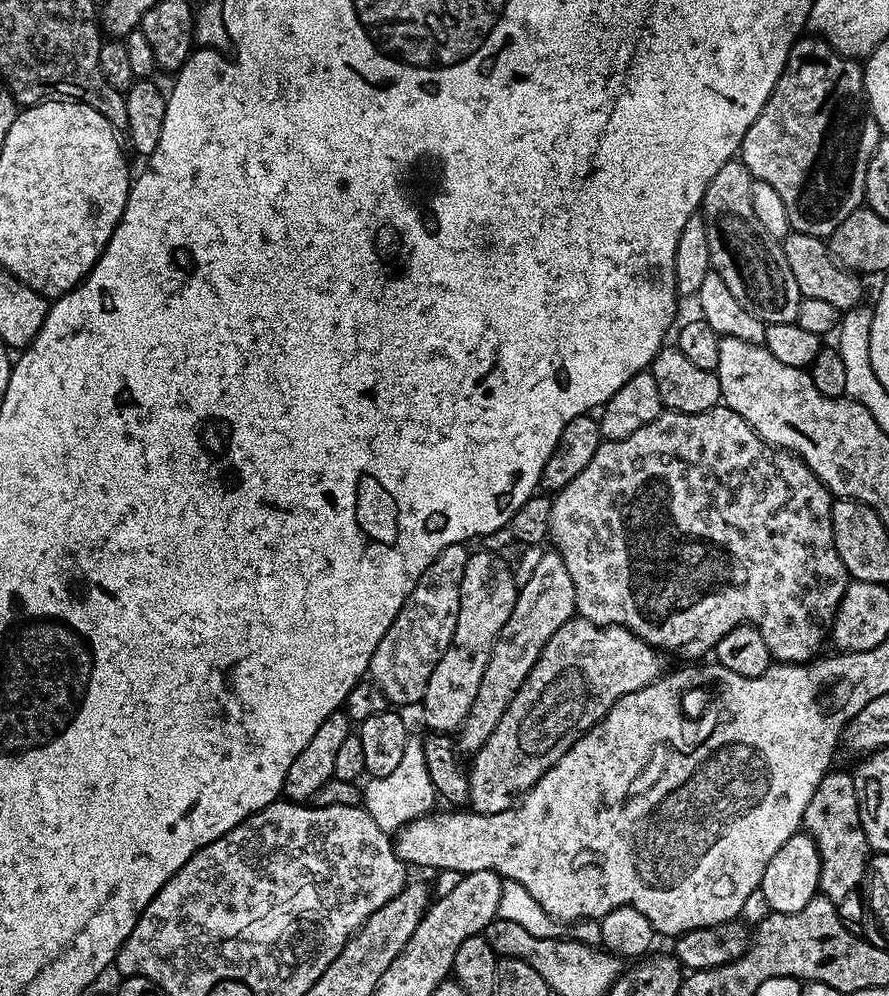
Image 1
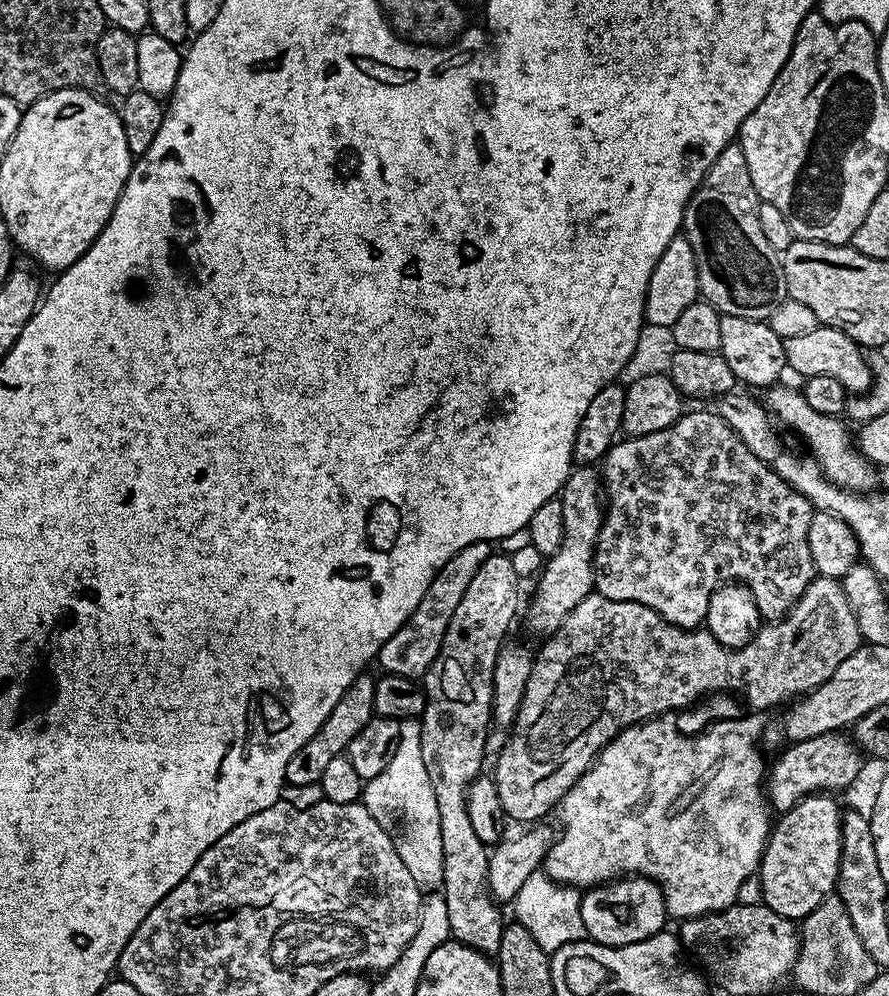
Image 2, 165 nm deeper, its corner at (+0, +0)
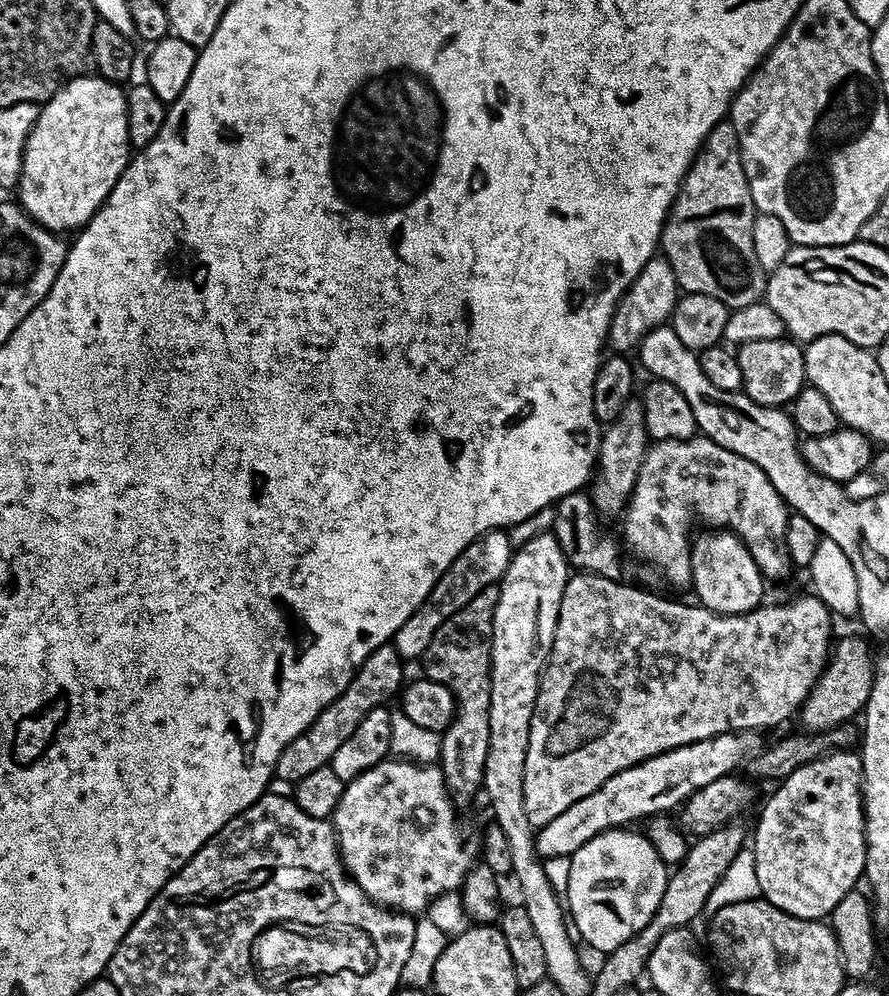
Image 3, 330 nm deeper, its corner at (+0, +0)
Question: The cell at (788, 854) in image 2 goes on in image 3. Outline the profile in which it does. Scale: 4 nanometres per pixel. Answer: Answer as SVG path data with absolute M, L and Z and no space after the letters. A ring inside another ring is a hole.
M833 750L775 785L776 793L764 804L756 820L756 833L751 833L750 847L758 870L760 895L778 910L803 920L831 917L834 906L861 883L866 862L864 845L864 771L859 751Z

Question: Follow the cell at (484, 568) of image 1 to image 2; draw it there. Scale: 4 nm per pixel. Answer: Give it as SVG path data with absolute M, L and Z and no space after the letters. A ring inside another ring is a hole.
M508 554L490 555L482 566L478 566L478 574L470 578L470 586L466 586L466 594L462 594L462 602L458 602L458 610L454 610L450 626L446 626L446 634L434 662L422 677L424 714L419 717L423 763L426 775L430 777L430 786L434 789L434 798L438 798L438 822L442 822L442 894L446 898L446 914L450 914L451 939L489 958L495 957L500 948L506 919L500 913L501 905L493 900L488 888L490 848L478 838L470 824L467 794L469 786L483 769L480 767L484 764L484 747L488 744L488 728L492 724L492 675L506 638L504 634L516 616L516 603L520 600L520 588L516 584L520 585Z

